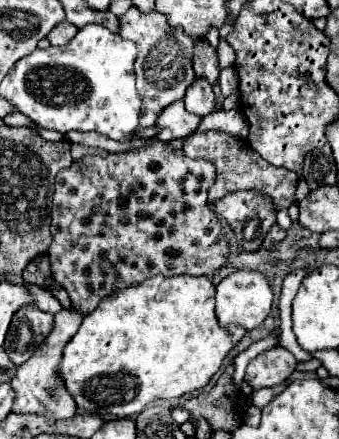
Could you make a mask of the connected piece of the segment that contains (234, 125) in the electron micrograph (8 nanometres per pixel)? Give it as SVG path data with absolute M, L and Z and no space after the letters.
M221 109L221 111L209 113L207 117L201 119L195 133L197 131L211 131L211 129L233 133L235 137L241 137L241 139L247 137L247 121L245 121L245 117L241 115L239 109L231 109L231 111Z

